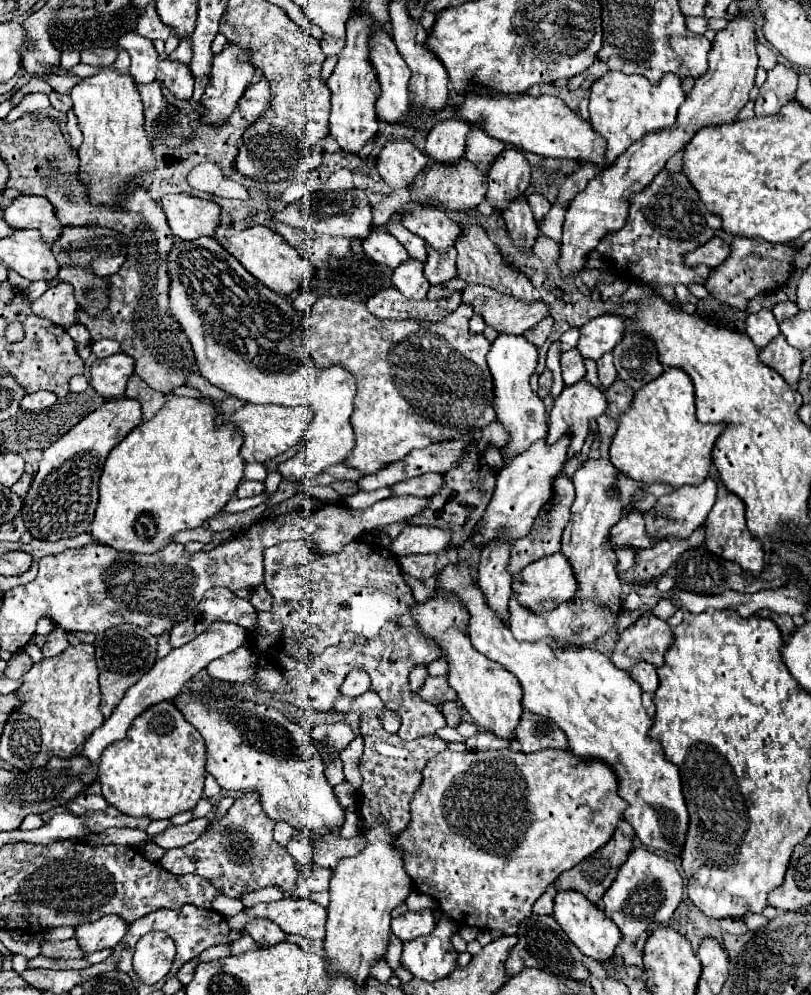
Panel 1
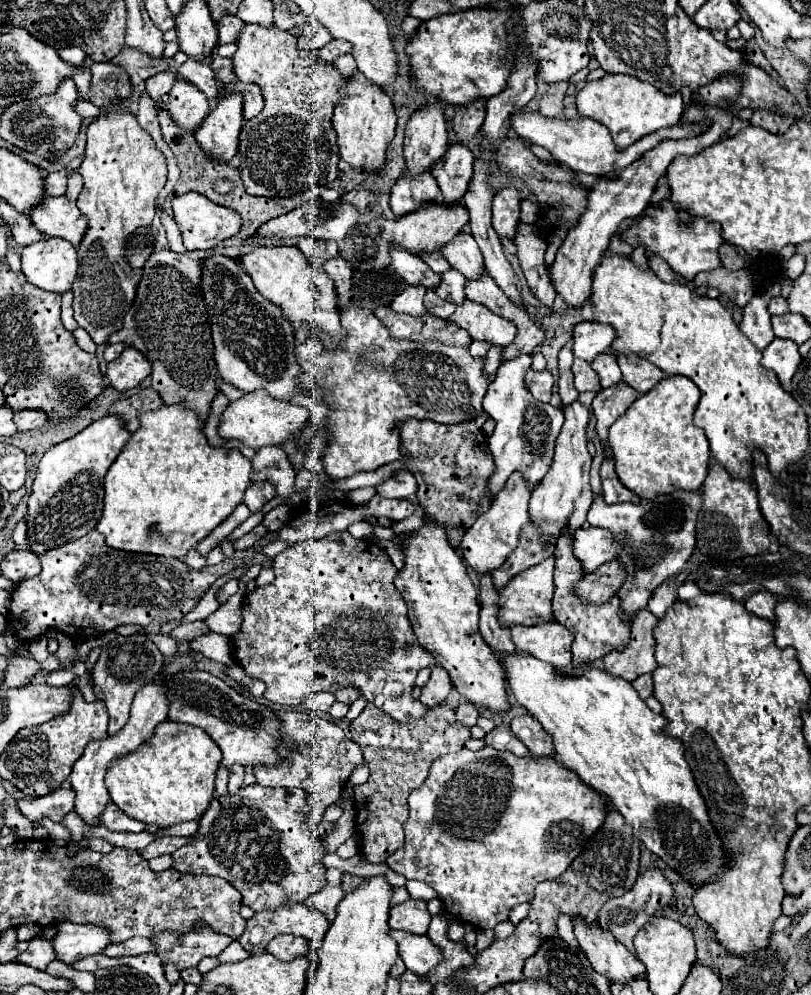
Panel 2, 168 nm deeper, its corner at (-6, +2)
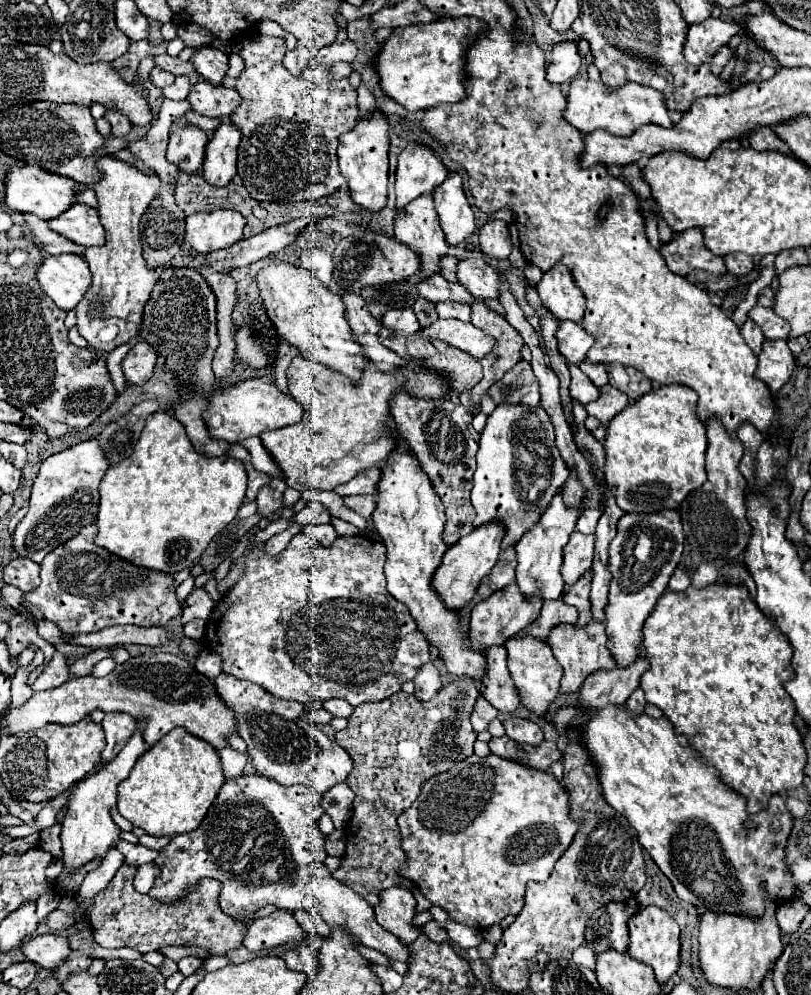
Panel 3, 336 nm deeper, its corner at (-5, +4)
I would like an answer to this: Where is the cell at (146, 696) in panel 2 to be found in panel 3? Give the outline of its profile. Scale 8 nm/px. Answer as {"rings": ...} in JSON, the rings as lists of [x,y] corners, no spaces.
{"rings":[[[137,722],[135,734],[129,738],[125,748],[117,754],[117,758],[113,758],[113,762],[109,762],[105,766],[105,770],[91,774],[89,778],[85,778],[83,782],[79,782],[75,786],[75,790],[73,790],[73,794],[69,798],[67,816],[65,816],[63,824],[61,824],[61,842],[63,842],[61,860],[63,860],[65,872],[75,874],[81,866],[85,866],[87,862],[91,862],[95,858],[103,860],[107,856],[109,848],[117,846],[121,830],[115,826],[109,810],[117,802],[117,784],[129,776],[133,764],[137,762],[137,758],[145,750],[145,740],[141,736],[141,728],[143,726],[145,726],[145,722]]]}

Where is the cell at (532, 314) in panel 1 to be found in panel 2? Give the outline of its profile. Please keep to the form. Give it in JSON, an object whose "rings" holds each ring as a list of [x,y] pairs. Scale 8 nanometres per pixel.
{"rings":[[[468,298],[464,300],[462,306],[456,308],[456,312],[448,320],[456,322],[460,328],[470,332],[474,340],[488,340],[490,344],[508,346],[514,342],[516,336],[516,328],[514,324],[510,324],[510,320],[502,320],[502,316],[494,316],[490,308]]]}

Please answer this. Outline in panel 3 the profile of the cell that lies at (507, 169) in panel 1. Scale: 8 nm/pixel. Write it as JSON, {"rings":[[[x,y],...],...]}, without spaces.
{"rings":[[[501,220],[487,222],[479,230],[479,248],[489,258],[497,258],[497,260],[507,258],[511,254],[511,248],[513,248],[511,240],[509,240],[507,224]]]}

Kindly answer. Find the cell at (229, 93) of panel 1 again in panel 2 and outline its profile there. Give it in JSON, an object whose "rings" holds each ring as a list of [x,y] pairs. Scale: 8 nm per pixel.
{"rings":[[[222,92],[206,120],[202,120],[202,124],[196,128],[200,148],[216,160],[230,162],[238,150],[242,120],[242,92]]]}

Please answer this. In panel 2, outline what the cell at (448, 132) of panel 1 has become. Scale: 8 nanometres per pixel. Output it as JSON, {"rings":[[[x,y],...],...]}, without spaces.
{"rings":[[[450,144],[442,160],[432,166],[432,176],[438,180],[440,200],[446,204],[456,204],[468,190],[472,176],[474,156],[464,144]]]}

